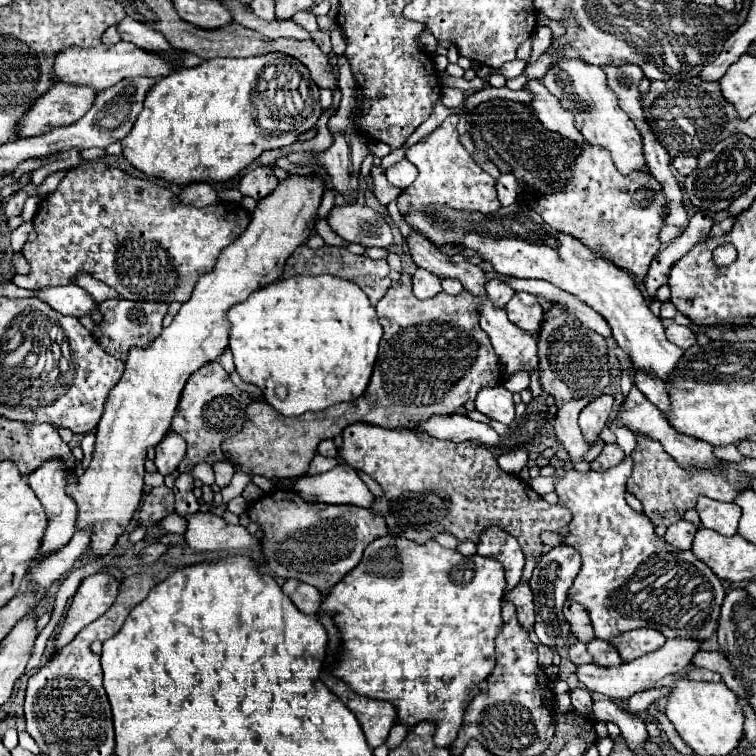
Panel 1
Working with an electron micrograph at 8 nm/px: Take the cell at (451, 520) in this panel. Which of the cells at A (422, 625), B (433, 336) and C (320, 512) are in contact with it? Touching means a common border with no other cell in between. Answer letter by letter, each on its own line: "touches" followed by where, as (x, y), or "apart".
A: touches (409, 538)
B: touches (376, 425)
C: touches (383, 518)

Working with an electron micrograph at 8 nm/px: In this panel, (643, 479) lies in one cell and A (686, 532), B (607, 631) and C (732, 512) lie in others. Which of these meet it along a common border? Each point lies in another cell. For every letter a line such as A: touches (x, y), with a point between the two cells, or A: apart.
A: touches (675, 522)
B: touches (630, 473)
C: touches (711, 499)

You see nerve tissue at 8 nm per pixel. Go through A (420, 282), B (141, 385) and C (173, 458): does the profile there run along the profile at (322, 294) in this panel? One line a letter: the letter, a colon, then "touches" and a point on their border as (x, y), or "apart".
A: apart
B: touches (243, 300)
C: apart

